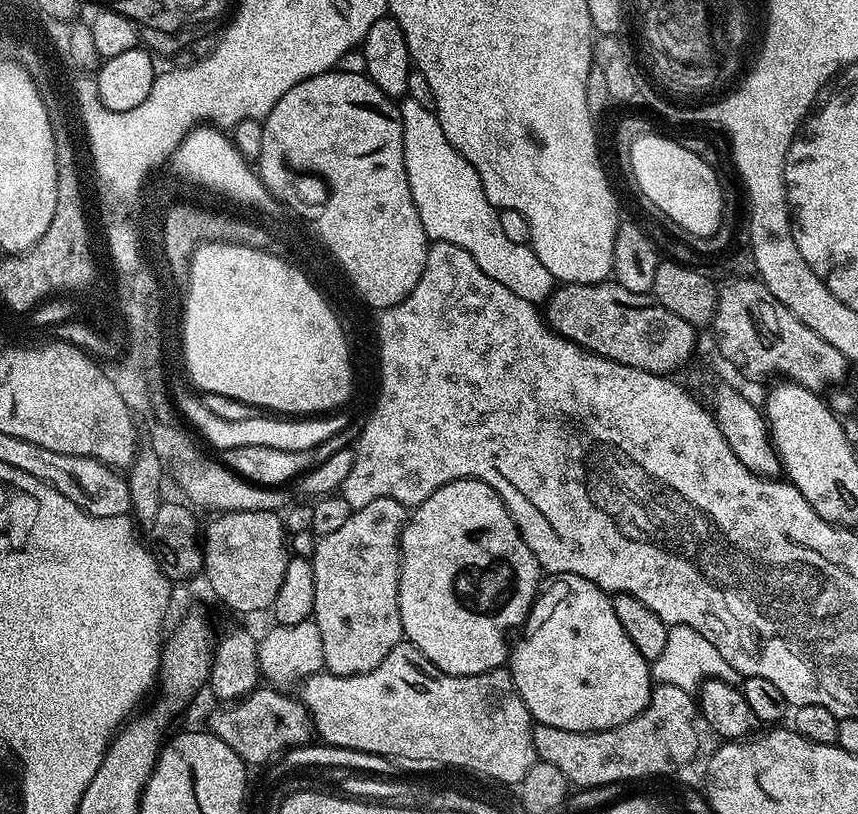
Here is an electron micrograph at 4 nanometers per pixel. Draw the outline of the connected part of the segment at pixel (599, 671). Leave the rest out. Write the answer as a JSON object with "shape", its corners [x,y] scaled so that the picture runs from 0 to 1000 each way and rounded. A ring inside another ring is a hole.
{"shape":[[[639,705],[631,711],[625,735],[621,737],[620,747],[615,752],[615,760],[611,763],[605,781],[606,787],[603,791],[600,787],[594,796],[594,824],[599,843],[608,857],[608,862],[615,869],[615,876],[619,877],[625,889],[650,892],[650,897],[700,899],[707,894],[725,892],[731,885],[738,885],[745,875],[751,872],[751,869],[760,857],[762,837],[756,812],[751,811],[748,803],[744,803],[739,789],[734,789],[734,784],[730,784],[730,774],[725,774],[725,764],[720,764],[720,754],[716,754],[713,732],[700,725],[692,715],[688,715],[674,705]]]}

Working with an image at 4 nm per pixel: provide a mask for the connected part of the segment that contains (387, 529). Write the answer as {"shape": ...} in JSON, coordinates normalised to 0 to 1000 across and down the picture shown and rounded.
{"shape":[[[436,612],[427,622],[414,625],[408,636],[389,656],[367,665],[368,679],[361,687],[366,695],[366,749],[364,760],[375,779],[378,821],[392,830],[427,828],[472,785],[469,759],[464,749],[466,714],[466,651],[478,633],[472,620],[459,612]]]}

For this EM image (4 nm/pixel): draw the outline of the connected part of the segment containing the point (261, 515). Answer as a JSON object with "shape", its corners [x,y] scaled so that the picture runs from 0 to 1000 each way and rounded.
{"shape":[[[321,628],[258,629],[235,654],[238,676],[237,711],[242,711],[247,727],[266,747],[275,752],[303,752],[316,748],[319,735],[324,735],[324,724],[329,721],[329,709],[333,706],[333,695],[338,687],[336,678],[337,660],[331,652],[331,640]]]}

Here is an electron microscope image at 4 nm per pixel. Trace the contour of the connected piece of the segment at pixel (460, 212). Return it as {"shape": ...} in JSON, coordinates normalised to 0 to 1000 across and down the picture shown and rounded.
{"shape":[[[479,120],[471,125],[466,149],[473,219],[478,224],[483,253],[487,253],[487,268],[492,268],[500,296],[514,295],[538,302],[538,307],[557,322],[562,337],[571,337],[576,346],[585,346],[585,351],[604,361],[604,366],[613,366],[613,371],[626,376],[633,375],[650,345],[642,339],[641,332],[636,332],[636,327],[632,327],[619,303],[594,297],[594,292],[585,287],[580,258],[566,243],[552,204],[548,204],[548,199],[543,199],[543,194],[524,179],[520,165],[515,165],[507,136]]]}

